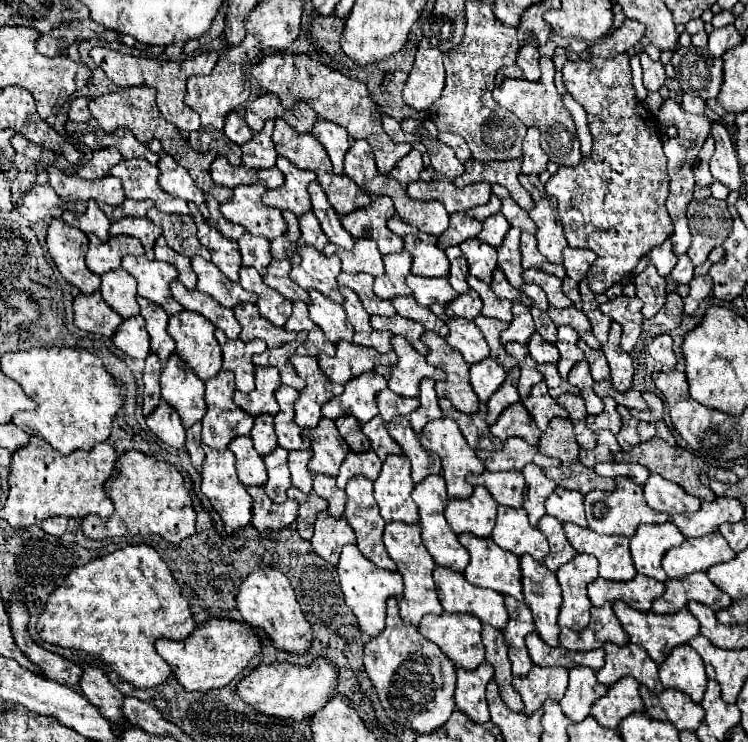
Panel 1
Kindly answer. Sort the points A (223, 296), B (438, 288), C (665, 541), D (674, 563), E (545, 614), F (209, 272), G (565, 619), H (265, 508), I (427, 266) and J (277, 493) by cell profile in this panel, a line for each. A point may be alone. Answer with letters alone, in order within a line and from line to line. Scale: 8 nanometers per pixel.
A F
B
C
D
E
G
H
I
J

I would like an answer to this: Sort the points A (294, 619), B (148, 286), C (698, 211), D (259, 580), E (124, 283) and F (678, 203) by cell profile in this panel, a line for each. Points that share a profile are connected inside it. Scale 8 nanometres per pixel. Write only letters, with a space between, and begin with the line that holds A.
A D
B
C
E
F

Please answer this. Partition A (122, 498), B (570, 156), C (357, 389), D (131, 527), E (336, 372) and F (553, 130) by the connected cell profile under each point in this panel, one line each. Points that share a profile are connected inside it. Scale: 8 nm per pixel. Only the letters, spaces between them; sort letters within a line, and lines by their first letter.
A D
B F
C
E

